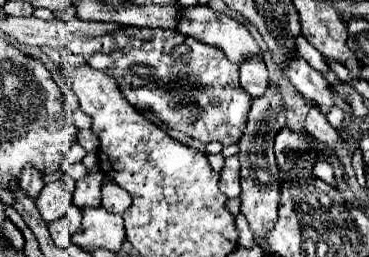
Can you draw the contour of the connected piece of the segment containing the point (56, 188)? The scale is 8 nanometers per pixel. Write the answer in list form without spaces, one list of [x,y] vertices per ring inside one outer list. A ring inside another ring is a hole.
[[[67,179],[47,183],[37,197],[37,207],[41,211],[41,217],[47,223],[59,219],[73,205],[73,191],[75,183],[71,185]]]

